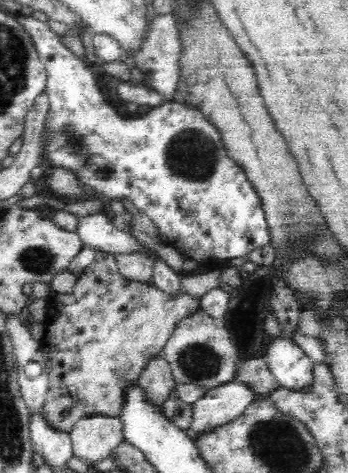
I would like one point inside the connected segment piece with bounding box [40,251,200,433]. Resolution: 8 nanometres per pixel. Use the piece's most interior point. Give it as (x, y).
(97, 341)

